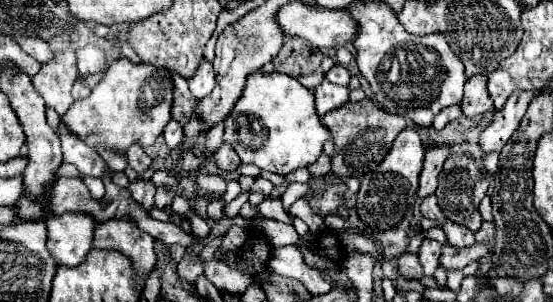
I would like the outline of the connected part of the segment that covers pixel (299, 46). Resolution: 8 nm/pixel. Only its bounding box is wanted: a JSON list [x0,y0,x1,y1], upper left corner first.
[273,37,325,89]

